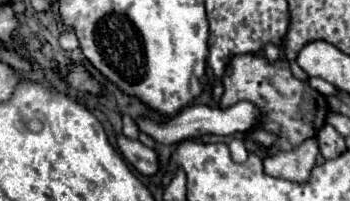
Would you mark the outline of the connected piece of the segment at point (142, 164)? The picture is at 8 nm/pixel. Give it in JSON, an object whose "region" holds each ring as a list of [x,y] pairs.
{"region":[[[117,134],[117,146],[123,154],[123,158],[141,174],[151,176],[157,172],[157,154],[155,150],[147,148],[139,140],[129,140],[123,134]]]}

